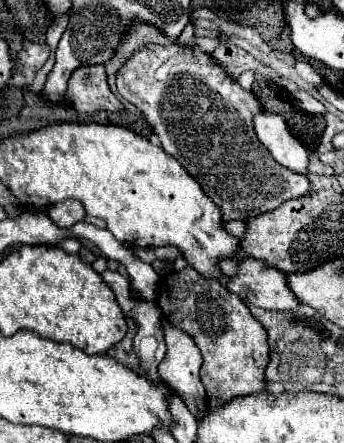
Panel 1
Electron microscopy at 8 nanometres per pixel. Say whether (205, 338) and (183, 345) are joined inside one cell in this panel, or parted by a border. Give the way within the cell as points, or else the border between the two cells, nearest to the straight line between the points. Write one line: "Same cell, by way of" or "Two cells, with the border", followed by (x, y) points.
Two cells, with the border (163, 320), (168, 321), (172, 326), (182, 329), (182, 332), (189, 334), (198, 345), (203, 358), (203, 364), (199, 373), (202, 381)

